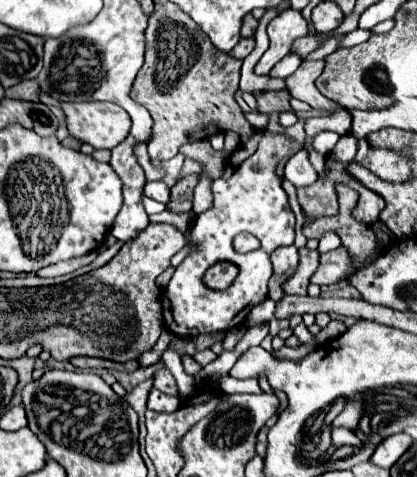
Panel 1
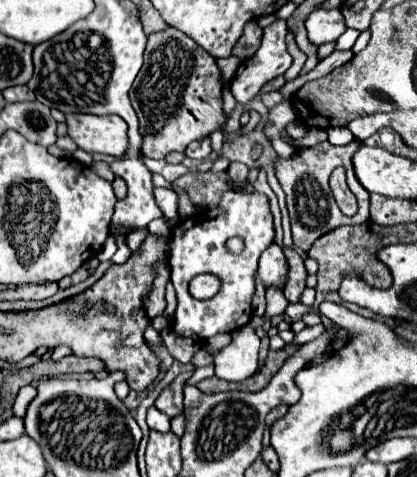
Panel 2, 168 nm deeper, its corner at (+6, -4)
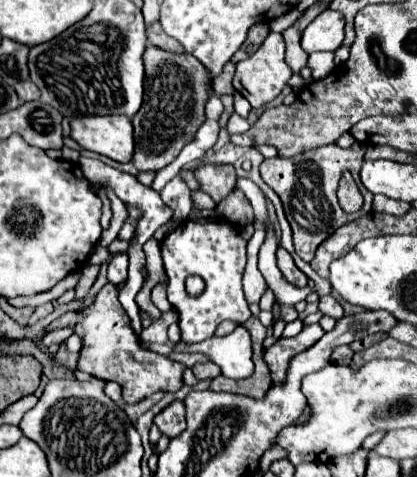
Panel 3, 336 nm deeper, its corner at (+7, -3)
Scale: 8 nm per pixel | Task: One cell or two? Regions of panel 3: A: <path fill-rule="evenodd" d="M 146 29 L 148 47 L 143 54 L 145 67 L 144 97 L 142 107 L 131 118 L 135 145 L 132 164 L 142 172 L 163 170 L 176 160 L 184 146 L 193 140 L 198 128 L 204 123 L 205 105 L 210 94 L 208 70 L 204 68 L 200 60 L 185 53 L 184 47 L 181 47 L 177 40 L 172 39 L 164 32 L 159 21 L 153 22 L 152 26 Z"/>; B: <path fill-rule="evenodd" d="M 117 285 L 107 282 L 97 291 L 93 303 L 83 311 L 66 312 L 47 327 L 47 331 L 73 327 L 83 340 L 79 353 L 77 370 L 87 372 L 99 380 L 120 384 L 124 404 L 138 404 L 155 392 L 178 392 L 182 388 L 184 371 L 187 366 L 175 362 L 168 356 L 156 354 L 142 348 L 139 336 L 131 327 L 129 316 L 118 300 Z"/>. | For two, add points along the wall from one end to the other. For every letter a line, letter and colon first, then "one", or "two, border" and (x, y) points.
A: two, border (148, 46), (154, 45), (174, 53), (184, 53)
B: one

